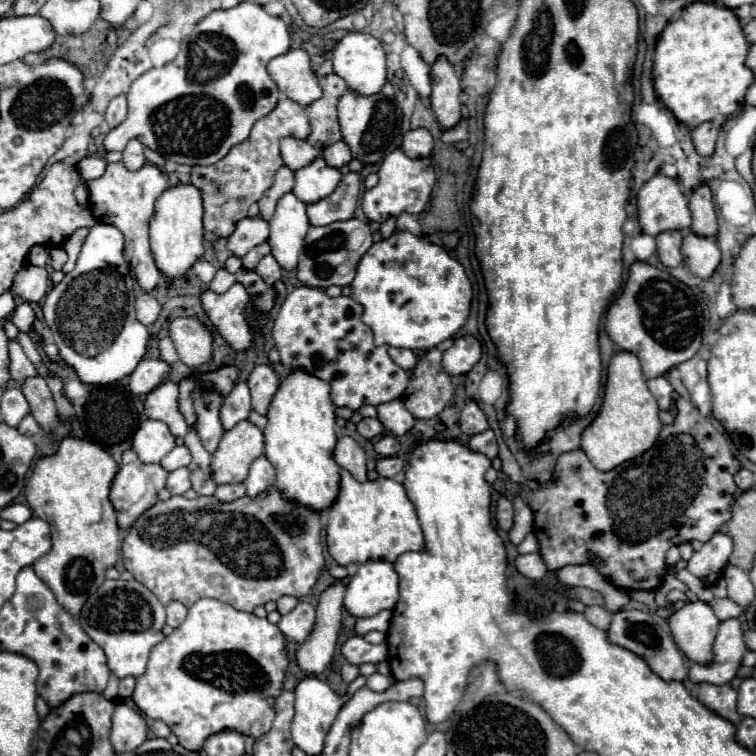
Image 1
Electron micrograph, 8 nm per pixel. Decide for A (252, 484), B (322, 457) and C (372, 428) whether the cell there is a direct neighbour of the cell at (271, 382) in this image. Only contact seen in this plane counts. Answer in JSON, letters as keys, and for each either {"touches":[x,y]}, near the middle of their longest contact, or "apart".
{"A":"apart","B":{"touches":[272,398]},"C":"apart"}

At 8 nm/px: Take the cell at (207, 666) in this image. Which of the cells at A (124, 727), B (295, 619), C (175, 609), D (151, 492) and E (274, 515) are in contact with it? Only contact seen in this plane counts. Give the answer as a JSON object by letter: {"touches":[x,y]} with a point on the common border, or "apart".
{"A":{"touches":[139,710]},"B":{"touches":[281,632]},"C":{"touches":[182,621]},"D":"apart","E":{"touches":[222,602]}}

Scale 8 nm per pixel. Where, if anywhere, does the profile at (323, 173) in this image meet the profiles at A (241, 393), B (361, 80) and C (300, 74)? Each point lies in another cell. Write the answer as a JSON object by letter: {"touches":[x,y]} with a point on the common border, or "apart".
{"A":"apart","B":"apart","C":"apart"}

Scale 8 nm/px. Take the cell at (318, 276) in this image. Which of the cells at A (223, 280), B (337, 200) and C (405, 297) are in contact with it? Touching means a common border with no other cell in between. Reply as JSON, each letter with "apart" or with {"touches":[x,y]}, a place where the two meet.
{"A":"apart","B":{"touches":[331,222]},"C":{"touches":[358,263]}}

